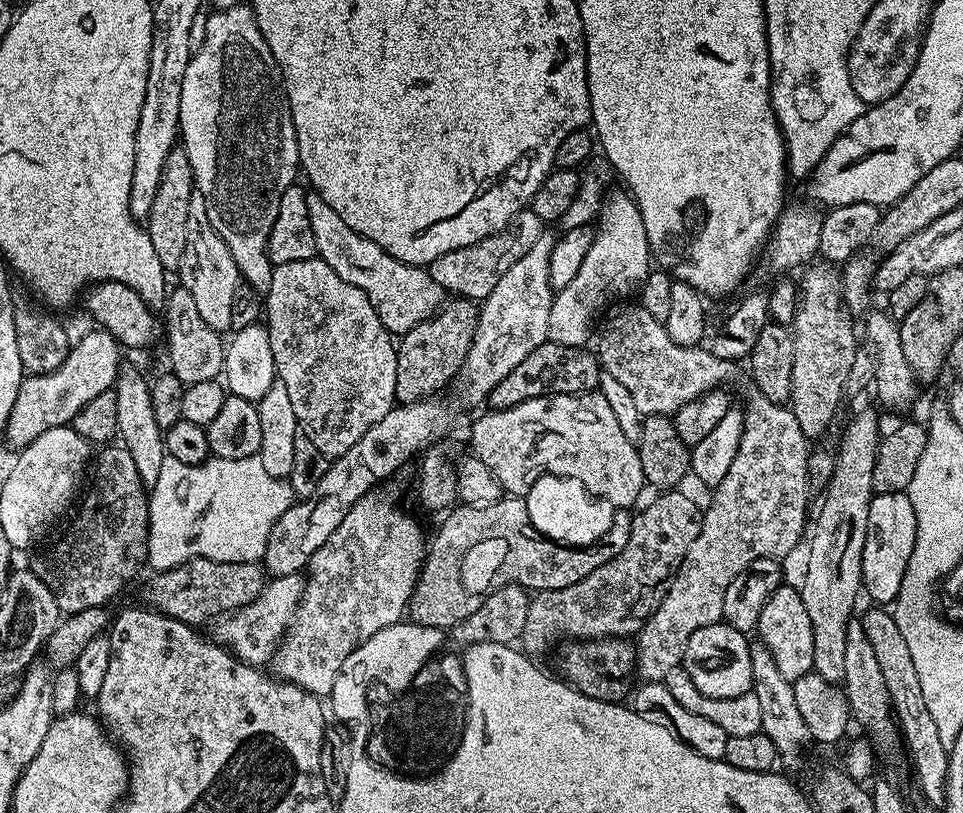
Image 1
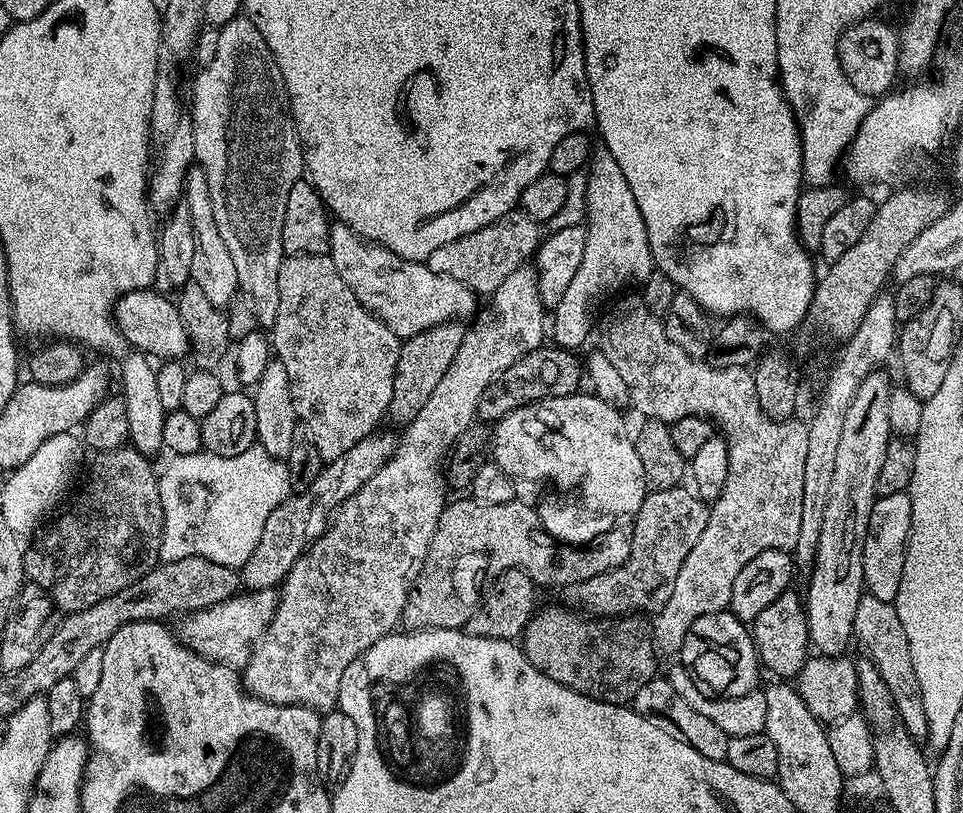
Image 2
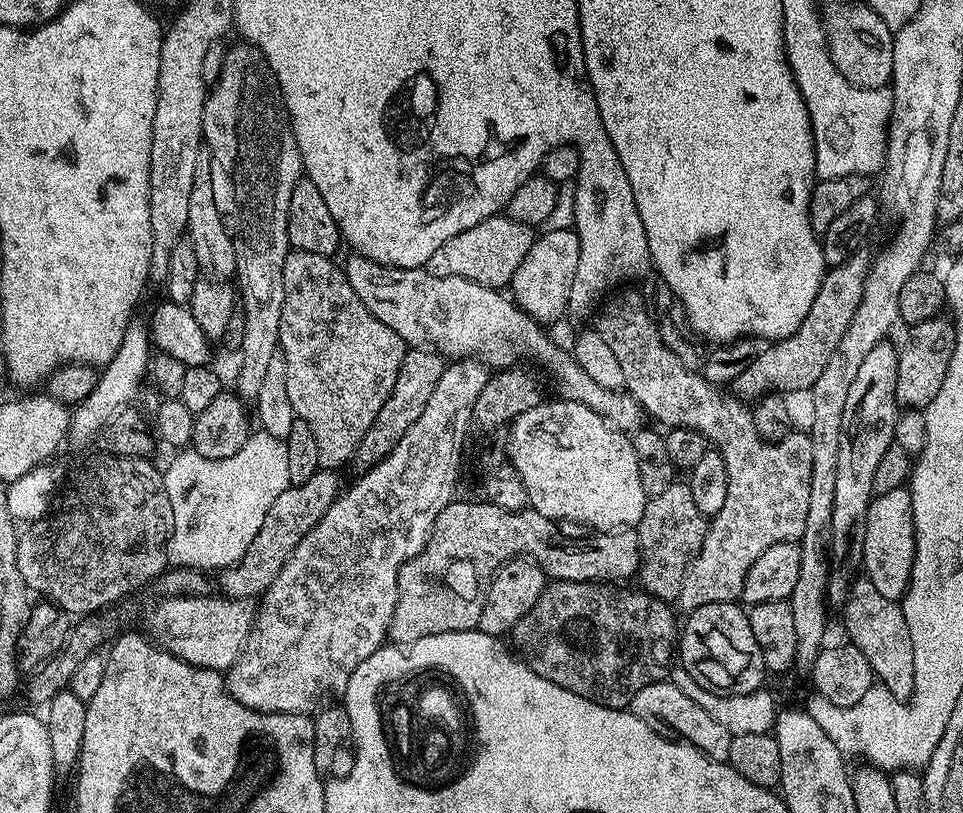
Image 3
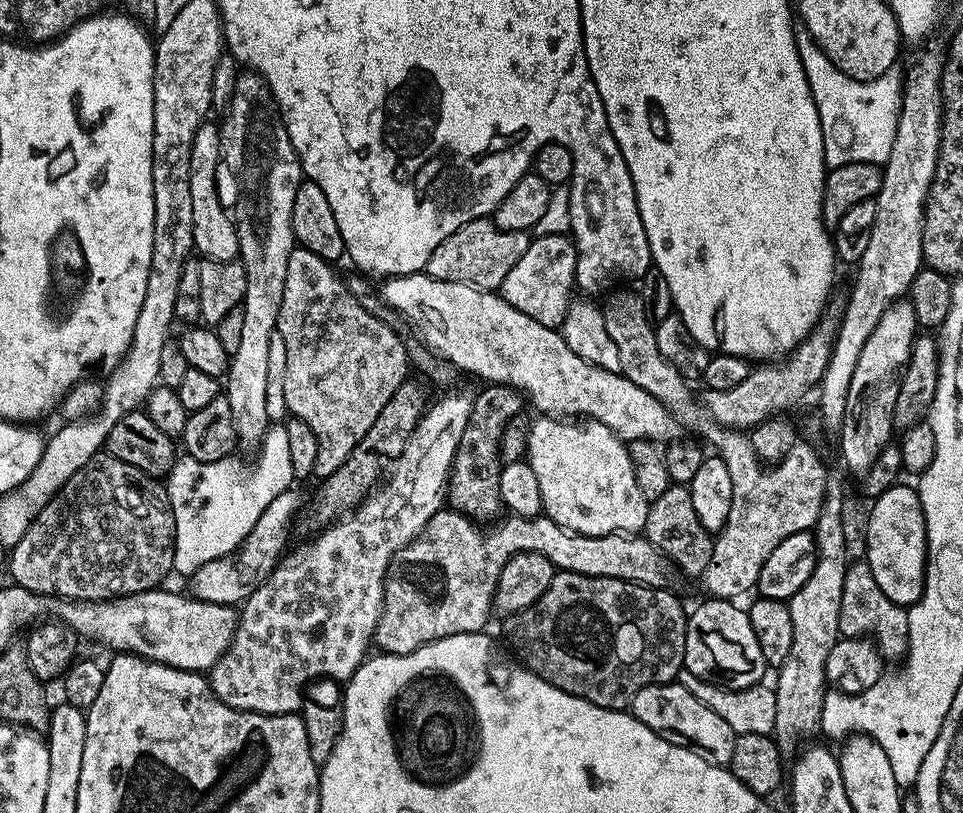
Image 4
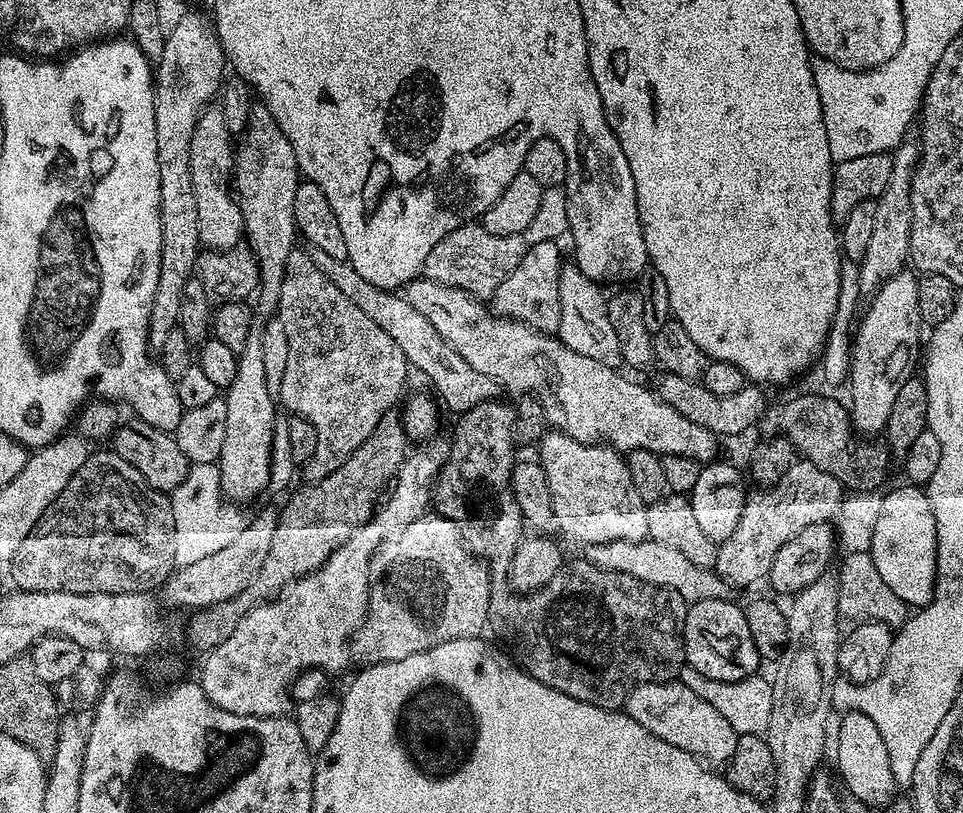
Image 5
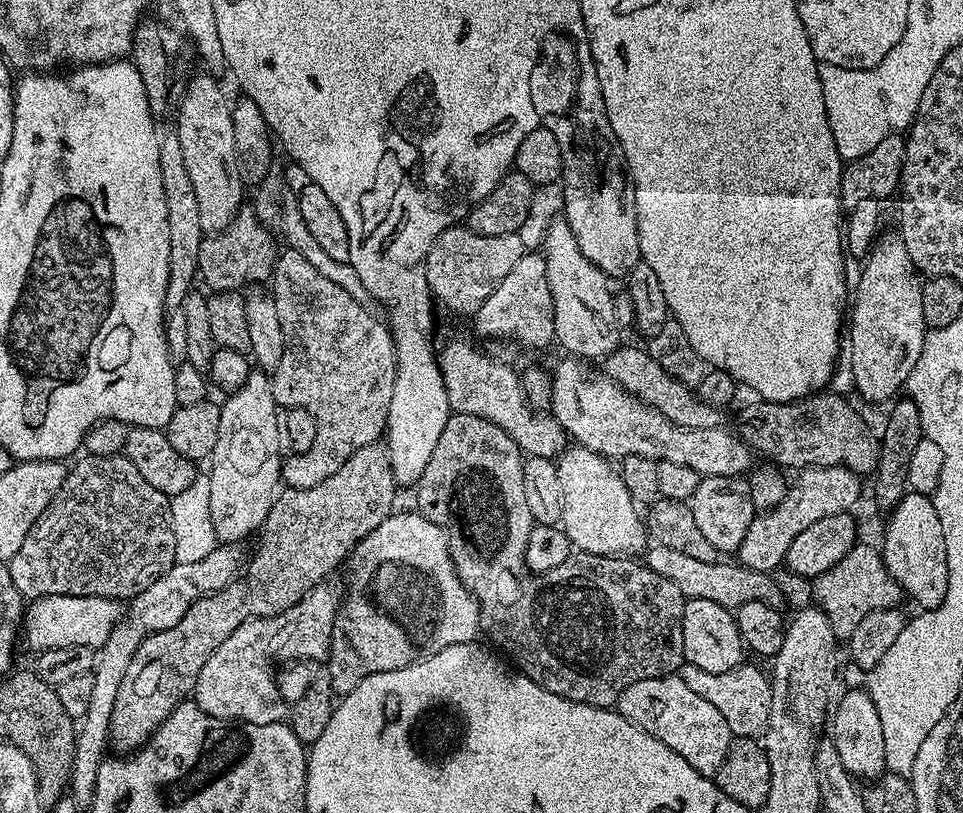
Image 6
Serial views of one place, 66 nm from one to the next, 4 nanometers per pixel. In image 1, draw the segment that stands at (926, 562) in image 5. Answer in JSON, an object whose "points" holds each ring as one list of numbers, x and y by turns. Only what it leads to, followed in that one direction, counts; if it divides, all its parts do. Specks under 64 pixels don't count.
{"points":[[877,491,868,504,866,546,862,546,862,588,872,602,888,606,898,598,906,566,910,566,910,554,914,554,915,537,914,506,910,506,907,491]]}

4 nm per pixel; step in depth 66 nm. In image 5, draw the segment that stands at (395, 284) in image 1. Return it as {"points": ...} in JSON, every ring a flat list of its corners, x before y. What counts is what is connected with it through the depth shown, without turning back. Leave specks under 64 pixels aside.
{"points":[[427,278,411,280,403,289,402,295,410,306,414,306,418,313,430,320,431,325,445,342,449,343,466,362,470,362,475,370,489,375,503,389,506,387,516,392,515,394,536,396,545,410,547,423,555,431,563,432,564,435,583,444,603,442,621,454,634,450,650,450,659,457,678,454,682,458,694,458,701,462,712,462,717,459,718,438,710,430,678,414,678,410,674,410,674,406,665,402,649,385,647,388,646,385,623,376,616,368,606,366,602,362,594,362,594,358,586,358,586,354,570,350,570,346,563,344,555,335,539,332,506,316,497,316,483,299,471,296,469,292,463,292,454,286,442,286]]}

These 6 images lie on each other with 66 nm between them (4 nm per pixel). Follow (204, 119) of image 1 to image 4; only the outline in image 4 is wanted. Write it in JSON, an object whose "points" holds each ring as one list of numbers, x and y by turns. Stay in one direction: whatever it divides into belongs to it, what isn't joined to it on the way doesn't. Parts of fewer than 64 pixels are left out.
{"points":[[251,70,241,71,236,85,232,88,232,101,228,104,228,113,224,121,219,121,220,129,220,165,216,171,216,189,222,206,230,210,238,234,238,262,246,274,246,294,242,305,242,339,238,350,230,355,226,373,226,395,230,402,230,414,234,414,236,439,241,445,255,449,264,439,270,427,266,414,266,377,270,362,270,334,274,334,282,307,282,290,286,290,286,262,294,247,292,239,292,215,294,214,294,194,302,179,300,159,286,134,284,119,280,117,280,108,272,96,268,83]]}

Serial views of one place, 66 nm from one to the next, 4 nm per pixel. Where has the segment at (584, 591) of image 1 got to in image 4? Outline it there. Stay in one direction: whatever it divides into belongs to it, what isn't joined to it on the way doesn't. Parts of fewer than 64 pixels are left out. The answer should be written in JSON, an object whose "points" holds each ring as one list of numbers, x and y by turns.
{"points":[[673,484,666,494,658,494,658,498,649,503,643,535,688,576,703,577,706,566,710,566,714,536,706,530,706,526,702,526,702,522,698,522,692,493,683,484]]}

